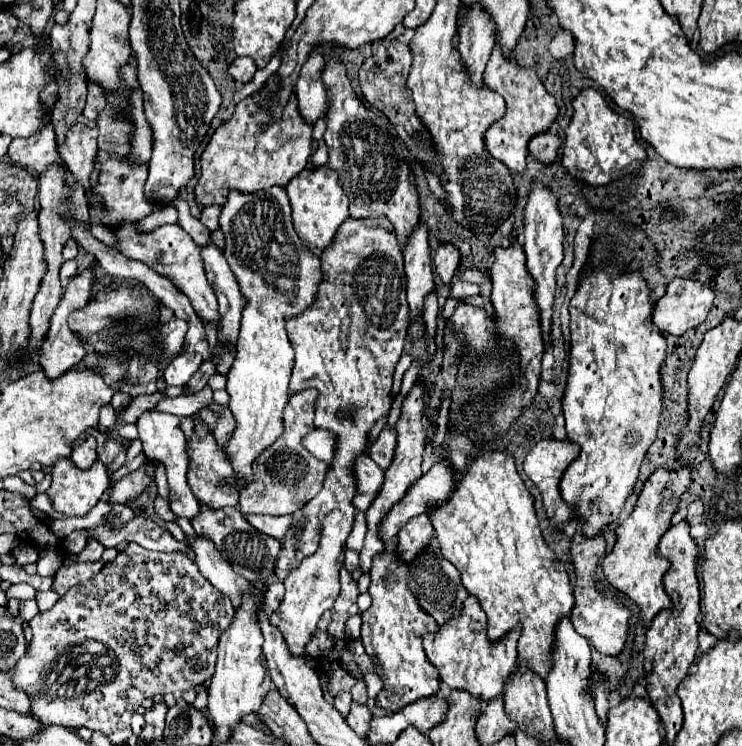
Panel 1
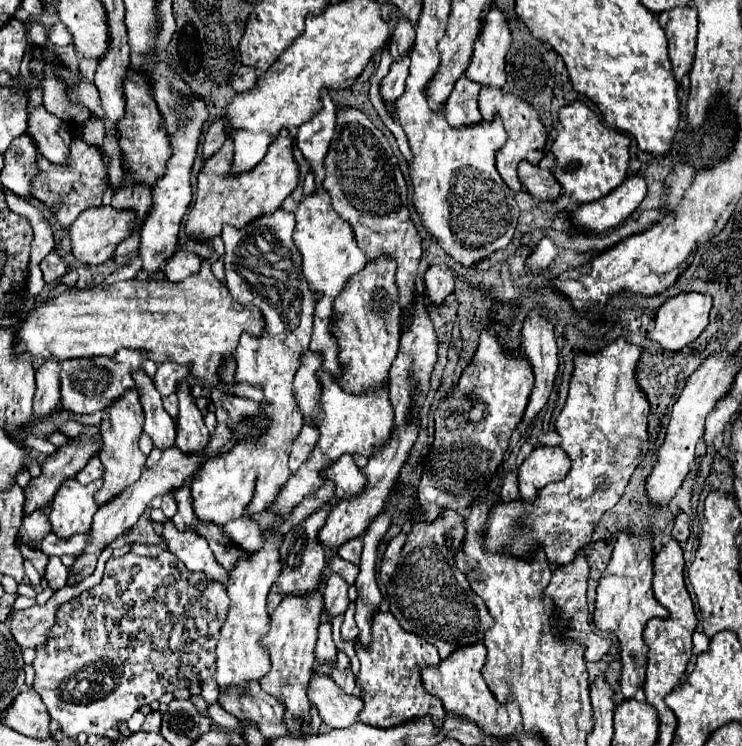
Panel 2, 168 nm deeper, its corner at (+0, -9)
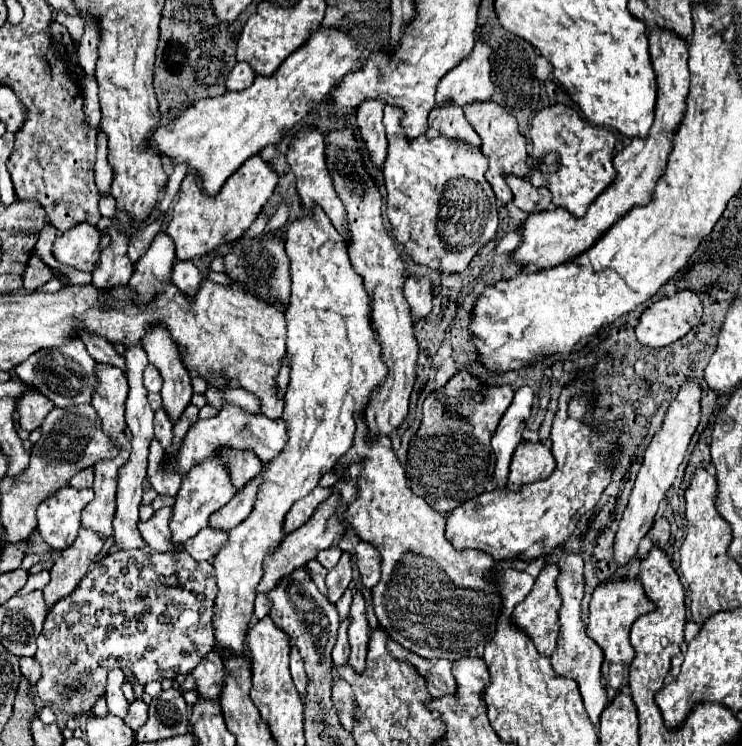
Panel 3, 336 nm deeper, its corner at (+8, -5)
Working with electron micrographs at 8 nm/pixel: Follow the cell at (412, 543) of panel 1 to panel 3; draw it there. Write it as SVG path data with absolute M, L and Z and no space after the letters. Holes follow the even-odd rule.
M357 543L355 547L357 569L361 573L361 581L367 589L375 587L379 581L379 553L369 543Z

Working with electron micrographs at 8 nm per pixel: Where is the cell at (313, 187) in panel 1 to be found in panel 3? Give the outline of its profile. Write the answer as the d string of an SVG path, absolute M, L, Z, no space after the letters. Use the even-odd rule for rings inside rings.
M315 209L313 211L315 219L307 219L301 217L297 219L295 223L289 225L287 229L287 241L285 241L285 251L289 255L289 273L291 273L291 299L289 299L289 309L285 311L287 315L287 357L289 357L289 365L291 365L291 373L289 373L289 385L287 385L287 393L285 393L285 421L287 421L287 445L281 449L281 453L277 457L273 457L271 461L265 463L263 467L263 481L259 485L259 491L257 491L257 501L255 501L255 507L251 511L251 515L239 523L239 527L231 529L229 531L229 539L227 543L219 549L219 553L215 555L213 559L213 567L217 571L217 587L219 587L219 595L217 595L217 601L215 601L215 651L221 653L223 649L233 649L235 653L241 653L245 649L245 635L247 635L247 629L251 627L251 617L253 617L253 601L255 601L255 587L259 585L259 579L263 577L263 559L271 553L271 549L283 539L283 521L285 521L285 515L289 513L289 509L293 507L293 503L301 497L305 497L307 493L311 493L317 485L319 485L319 479L329 473L335 463L339 461L339 457L343 457L349 449L351 449L351 443L353 443L353 433L355 433L355 413L363 413L365 407L367 407L367 397L369 393L379 387L379 383L383 383L383 379L387 377L387 367L381 359L381 351L379 351L379 345L375 343L375 335L371 331L371 301L367 299L367 291L363 289L363 279L359 279L359 275L355 275L355 269L351 267L351 261L349 261L349 255L347 255L347 245L343 243L343 239L339 239L339 235L335 235L335 229L331 227L331 223L327 223L327 215L323 215L323 211Z

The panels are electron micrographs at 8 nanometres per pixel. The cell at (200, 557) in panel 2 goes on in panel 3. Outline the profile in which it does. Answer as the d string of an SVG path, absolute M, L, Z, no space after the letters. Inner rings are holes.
M161 507L153 513L149 521L139 521L137 529L145 543L155 551L179 551L179 547L171 547L171 531L169 531L171 507Z

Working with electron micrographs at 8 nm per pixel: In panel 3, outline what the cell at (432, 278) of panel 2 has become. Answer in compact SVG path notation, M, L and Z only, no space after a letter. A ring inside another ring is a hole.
M409 277L405 281L405 287L403 287L403 293L405 293L405 299L411 307L411 317L413 321L419 321L423 317L427 317L431 313L431 289L433 285L427 281L427 279L413 279Z

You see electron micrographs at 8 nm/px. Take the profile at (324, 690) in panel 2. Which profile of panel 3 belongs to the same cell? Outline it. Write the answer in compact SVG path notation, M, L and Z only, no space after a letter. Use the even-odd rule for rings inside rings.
M291 645L289 659L291 659L291 677L293 677L293 683L295 683L297 691L299 691L299 695L303 697L303 691L305 691L305 685L307 685L307 677L305 677L305 671L303 671L303 659L301 659L301 655L299 655L295 645Z

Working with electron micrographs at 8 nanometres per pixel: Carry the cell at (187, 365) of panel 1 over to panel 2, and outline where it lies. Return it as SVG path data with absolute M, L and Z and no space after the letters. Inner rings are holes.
M163 363L163 365L159 365L153 381L161 395L171 395L177 391L181 381L189 379L189 375L191 375L191 363L187 363L187 365Z

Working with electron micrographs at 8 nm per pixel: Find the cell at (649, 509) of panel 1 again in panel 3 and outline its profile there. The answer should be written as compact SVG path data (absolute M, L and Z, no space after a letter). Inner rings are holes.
M609 579L595 589L593 599L589 603L587 635L603 649L607 663L619 663L625 669L629 669L633 661L633 647L629 643L629 627L633 625L637 617L651 613L653 609L655 609L655 603L645 597L637 579L617 579L617 581Z

